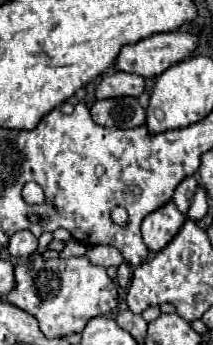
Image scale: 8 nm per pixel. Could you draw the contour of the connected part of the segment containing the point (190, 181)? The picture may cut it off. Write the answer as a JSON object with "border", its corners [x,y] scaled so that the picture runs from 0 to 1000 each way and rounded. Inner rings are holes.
{"border":[[[887,510],[887,516],[869,516],[831,539],[831,551],[812,562],[812,591],[840,603],[840,614],[859,626],[878,626],[878,614],[887,614],[887,597],[897,597],[897,580],[915,568],[915,551],[925,551],[925,516],[915,510]]]}

